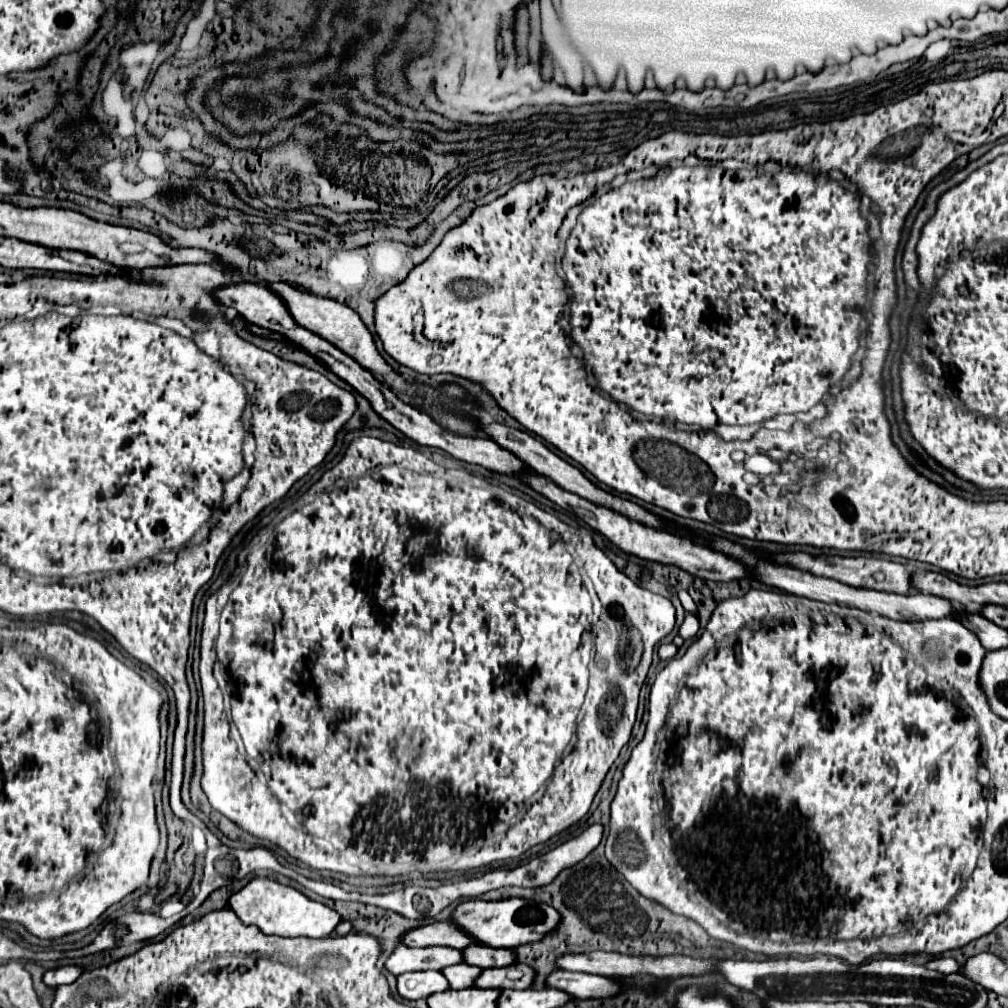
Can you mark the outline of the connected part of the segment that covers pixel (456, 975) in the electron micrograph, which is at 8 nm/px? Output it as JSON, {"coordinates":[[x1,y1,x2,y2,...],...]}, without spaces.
{"coordinates":[[466,963,462,965,448,965,446,969,442,969,442,975,448,977,448,983,450,983,450,989,466,989,466,987,472,987,474,979,478,977,482,969,478,967,470,967]]}

